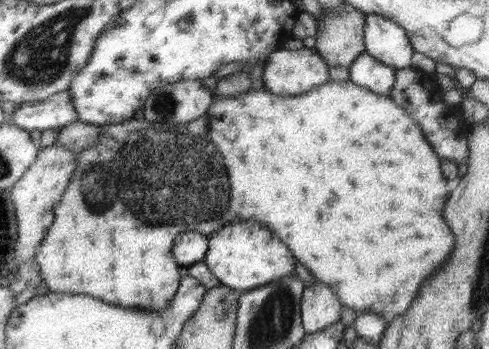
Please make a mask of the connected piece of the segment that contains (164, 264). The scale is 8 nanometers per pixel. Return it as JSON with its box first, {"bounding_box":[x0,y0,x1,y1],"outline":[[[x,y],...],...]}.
{"bounding_box":[33,80,454,318],"outline":[[[351,80],[329,81],[296,96],[277,96],[262,87],[233,97],[217,96],[209,111],[192,122],[171,124],[153,122],[145,118],[137,119],[133,116],[121,123],[104,125],[97,144],[79,152],[77,167],[70,185],[65,189],[65,197],[61,197],[56,205],[57,225],[49,229],[49,241],[43,241],[33,262],[37,271],[41,272],[49,292],[89,293],[91,297],[101,297],[101,301],[113,301],[113,305],[123,305],[126,309],[167,311],[181,279],[178,261],[173,259],[172,254],[177,237],[188,232],[209,237],[217,233],[223,225],[257,221],[273,229],[273,233],[277,233],[277,237],[281,237],[281,241],[285,241],[285,245],[289,245],[289,249],[297,253],[297,261],[301,261],[315,275],[317,281],[328,285],[339,295],[345,308],[351,308],[356,313],[369,311],[381,318],[389,313],[397,316],[408,312],[419,295],[421,284],[428,279],[427,275],[433,275],[439,265],[445,264],[452,254],[454,236],[449,230],[448,222],[441,217],[447,197],[447,178],[444,177],[439,154],[428,139],[425,139],[420,124],[404,107],[397,105],[393,98],[373,93]]]}

